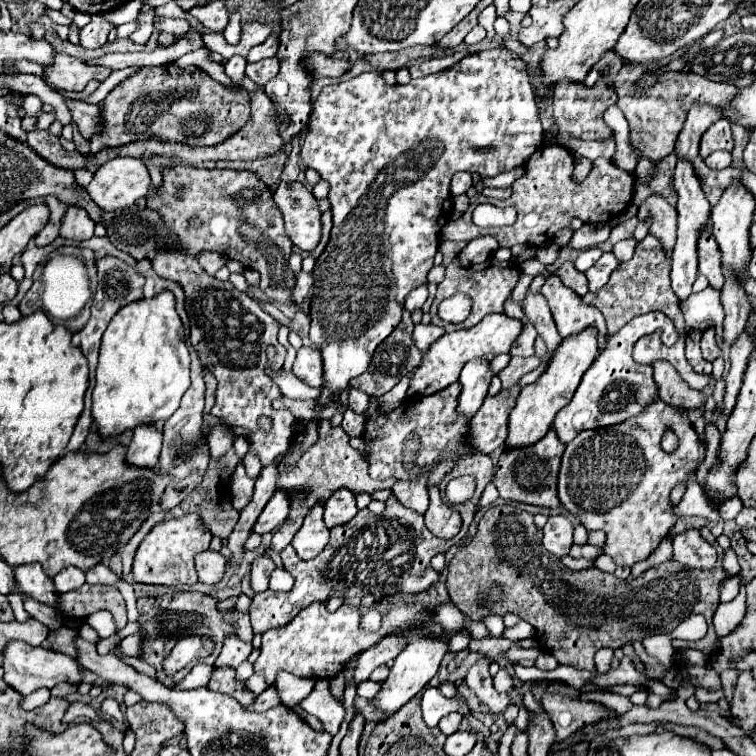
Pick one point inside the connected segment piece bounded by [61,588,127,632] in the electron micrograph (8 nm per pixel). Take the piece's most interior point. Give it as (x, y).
(79, 605)

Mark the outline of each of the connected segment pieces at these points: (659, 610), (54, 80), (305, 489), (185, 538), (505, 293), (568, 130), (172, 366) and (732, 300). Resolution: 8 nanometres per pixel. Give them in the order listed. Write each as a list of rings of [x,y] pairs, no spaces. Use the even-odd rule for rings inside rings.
[[[493,506],[483,514],[475,538],[467,546],[463,546],[461,552],[455,554],[455,558],[449,562],[447,592],[451,596],[451,602],[471,620],[483,620],[487,612],[493,614],[493,606],[495,614],[499,616],[505,616],[507,612],[517,614],[521,620],[529,622],[535,628],[535,638],[541,650],[553,654],[559,664],[589,670],[591,676],[595,676],[595,664],[591,660],[601,646],[621,648],[627,642],[641,642],[645,636],[669,634],[679,622],[689,616],[689,608],[691,614],[703,614],[707,618],[707,624],[711,624],[711,618],[719,606],[719,590],[727,576],[723,570],[701,574],[693,574],[693,570],[695,568],[687,568],[677,560],[667,560],[655,568],[649,568],[635,580],[619,580],[617,576],[601,572],[595,566],[581,572],[571,572],[559,562],[559,558],[545,552],[541,544],[541,530],[535,528],[531,514],[513,508],[505,512],[505,506]],[[491,584],[499,584],[503,588],[503,602],[479,606],[479,592],[487,594],[487,586]]]
[[[57,54],[53,66],[45,68],[45,78],[49,84],[55,84],[57,88],[81,92],[91,80],[105,80],[111,74],[109,68],[103,66],[87,66],[85,62],[67,56],[67,54]]]
[[[321,420],[317,444],[313,444],[309,450],[305,450],[301,454],[301,458],[295,462],[295,466],[283,470],[279,480],[277,480],[277,488],[285,490],[289,494],[291,512],[285,518],[283,526],[273,534],[273,550],[281,552],[285,546],[289,546],[293,536],[295,536],[295,532],[301,528],[303,518],[307,516],[309,508],[313,508],[315,504],[325,504],[327,498],[333,492],[337,492],[341,488],[347,488],[355,496],[361,494],[361,492],[373,494],[376,490],[391,489],[395,484],[396,480],[393,477],[384,481],[373,480],[369,476],[367,468],[369,468],[367,460],[363,460],[361,454],[355,448],[349,446],[349,436],[345,434],[345,430],[341,426],[333,428],[329,420]]]
[[[187,514],[183,518],[163,520],[155,524],[137,548],[133,560],[133,580],[141,584],[159,584],[159,586],[195,584],[197,572],[195,572],[193,558],[209,548],[211,538],[213,534],[197,514]]]
[[[491,258],[491,260],[483,262],[483,264],[469,266],[469,268],[461,268],[457,262],[451,262],[451,264],[447,266],[447,270],[445,270],[443,282],[437,286],[437,294],[435,294],[435,300],[433,300],[431,310],[429,310],[429,314],[431,314],[431,324],[445,328],[445,332],[455,332],[455,330],[463,330],[463,328],[471,328],[471,326],[479,324],[487,314],[497,314],[497,312],[501,314],[501,312],[505,312],[505,310],[503,310],[503,304],[505,304],[507,298],[511,298],[511,290],[515,288],[517,280],[519,280],[519,270],[513,268],[511,264],[499,266],[499,262],[497,262],[495,258]],[[455,292],[465,292],[465,294],[469,294],[469,296],[473,298],[473,310],[471,310],[469,318],[467,318],[465,322],[461,322],[461,324],[443,322],[443,320],[437,316],[437,306],[439,306],[439,302],[445,300],[445,298],[449,298],[449,296],[453,296]]]
[[[603,78],[595,84],[595,88],[585,88],[583,84],[575,82],[561,82],[553,92],[553,118],[559,128],[559,138],[565,142],[569,138],[577,140],[607,140],[613,130],[603,122],[603,112],[617,102],[617,94],[609,84],[603,82]]]
[[[161,292],[151,300],[139,300],[121,308],[109,322],[99,350],[99,364],[95,372],[95,388],[91,398],[93,400],[91,416],[97,434],[105,440],[123,434],[125,430],[135,430],[133,440],[127,446],[127,464],[135,468],[157,468],[163,432],[157,430],[155,426],[139,426],[139,424],[165,422],[179,408],[181,396],[185,394],[187,388],[189,388],[189,350],[185,344],[183,324],[175,312],[173,294]]]
[[[723,270],[723,276],[725,276],[725,284],[721,288],[721,306],[725,312],[723,338],[725,342],[733,344],[735,338],[745,328],[745,320],[749,316],[751,304],[747,300],[743,284],[737,284],[737,280],[733,280],[733,276],[729,276],[729,272],[725,270]]]

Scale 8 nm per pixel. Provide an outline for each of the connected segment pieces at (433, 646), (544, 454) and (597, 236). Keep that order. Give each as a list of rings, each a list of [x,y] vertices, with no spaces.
[[[415,638],[413,642],[409,642],[407,648],[395,658],[395,664],[389,670],[389,676],[383,682],[381,692],[373,698],[373,704],[385,716],[395,714],[403,704],[407,704],[415,694],[419,694],[429,684],[429,680],[437,674],[439,664],[441,664],[443,656],[447,654],[447,646],[449,646],[449,642],[443,640],[443,638],[439,638],[439,640],[435,640],[435,638]]]
[[[549,430],[545,438],[541,438],[537,444],[529,448],[519,448],[515,452],[505,450],[495,466],[495,478],[493,478],[499,496],[503,500],[513,500],[513,502],[523,502],[523,504],[533,504],[543,508],[557,508],[559,506],[557,472],[559,472],[563,450],[565,444],[559,442],[553,430]]]
[[[585,224],[579,232],[573,234],[573,238],[569,242],[569,248],[575,248],[575,250],[595,248],[597,244],[601,244],[609,238],[609,232],[611,232],[609,224],[591,224],[591,226]]]

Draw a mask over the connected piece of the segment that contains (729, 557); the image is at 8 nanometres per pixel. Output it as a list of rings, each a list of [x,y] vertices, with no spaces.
[[[728,548],[722,560],[722,566],[730,577],[736,576],[740,572],[737,555],[732,548]]]

